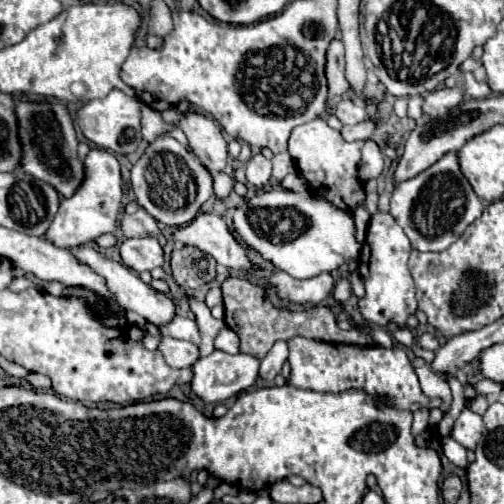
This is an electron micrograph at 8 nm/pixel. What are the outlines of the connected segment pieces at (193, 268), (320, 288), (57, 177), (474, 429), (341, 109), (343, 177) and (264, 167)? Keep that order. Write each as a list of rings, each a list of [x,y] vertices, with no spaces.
[[[184,246],[172,252],[172,278],[178,286],[198,288],[216,278],[216,260],[194,246]]]
[[[276,272],[272,276],[268,276],[268,282],[272,286],[276,286],[278,294],[294,304],[304,304],[304,306],[316,306],[320,304],[334,288],[334,278],[324,272],[318,274],[310,280],[298,280],[288,276],[286,272]]]
[[[18,100],[14,114],[18,116],[18,138],[22,140],[22,172],[50,184],[60,196],[72,196],[84,180],[84,162],[78,156],[78,138],[68,108],[60,102],[28,102]]]
[[[464,408],[462,414],[458,416],[456,424],[454,424],[452,438],[454,438],[458,444],[462,444],[464,448],[468,448],[468,450],[476,450],[482,432],[484,432],[482,416],[478,416],[478,414],[474,414],[472,410]]]
[[[344,98],[338,102],[334,114],[340,118],[342,124],[358,124],[362,120],[366,120],[366,110],[362,110],[360,106],[356,106],[350,98]]]
[[[316,118],[292,130],[288,152],[296,160],[298,172],[308,182],[310,190],[326,200],[330,200],[336,208],[354,212],[364,204],[364,190],[358,180],[358,162],[360,162],[360,142],[346,142],[342,134],[326,124],[326,120]]]
[[[254,154],[246,162],[246,178],[252,186],[266,188],[270,184],[270,176],[272,176],[272,162],[262,154]]]

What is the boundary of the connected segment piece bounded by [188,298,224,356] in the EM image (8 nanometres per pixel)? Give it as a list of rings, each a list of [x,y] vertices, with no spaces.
[[[188,298],[188,304],[190,304],[190,312],[196,316],[196,324],[198,324],[200,338],[202,338],[200,356],[208,356],[210,352],[214,352],[214,338],[220,332],[220,328],[224,326],[224,322],[214,320],[210,314],[210,308],[204,302],[200,302],[196,298]]]

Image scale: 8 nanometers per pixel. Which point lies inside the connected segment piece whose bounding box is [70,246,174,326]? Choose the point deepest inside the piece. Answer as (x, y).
(129, 291)

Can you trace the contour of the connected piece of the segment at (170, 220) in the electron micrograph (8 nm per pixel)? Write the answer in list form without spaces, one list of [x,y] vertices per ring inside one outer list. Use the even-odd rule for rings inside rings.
[[[160,136],[150,142],[132,168],[132,188],[138,204],[166,226],[184,226],[196,218],[200,206],[214,194],[212,176],[202,162],[172,136]]]

